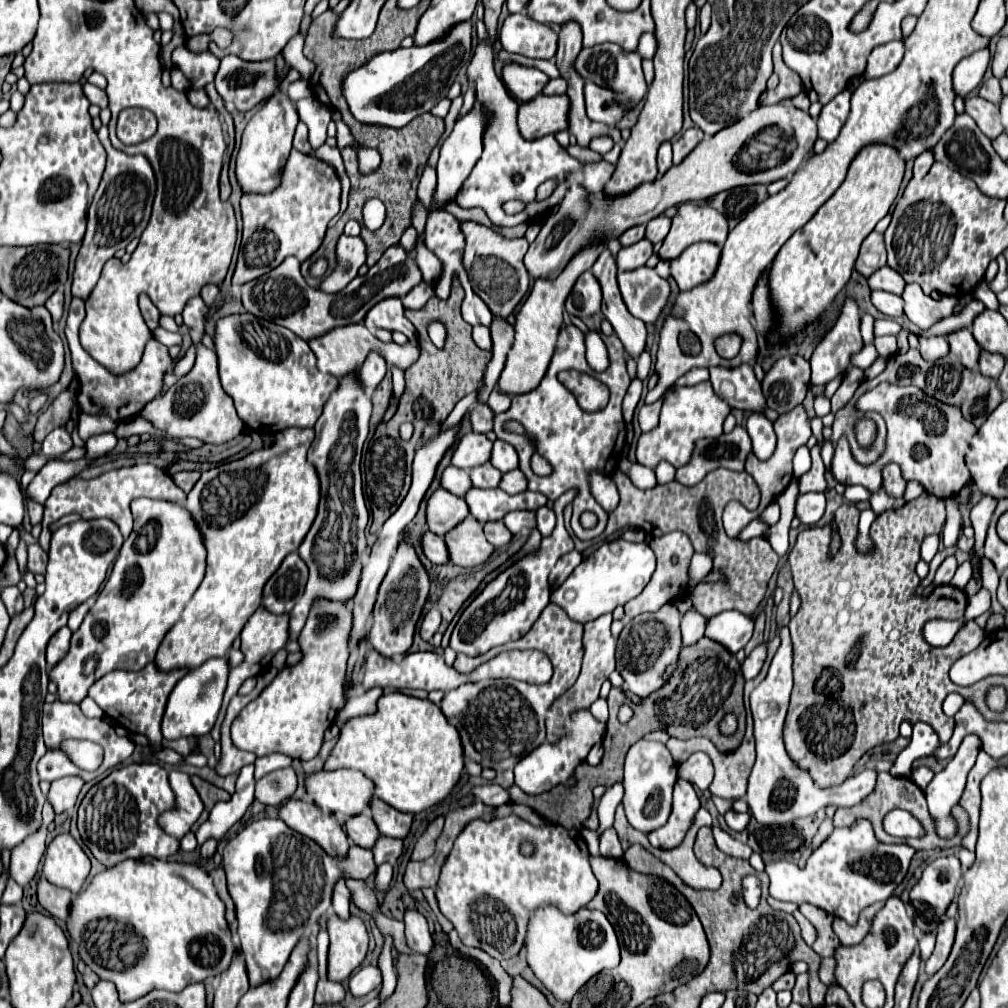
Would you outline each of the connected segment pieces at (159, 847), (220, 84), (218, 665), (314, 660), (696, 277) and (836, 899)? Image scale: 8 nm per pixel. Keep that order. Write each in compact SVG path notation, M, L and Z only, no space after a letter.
M132 763L120 769L114 769L102 783L96 783L86 797L82 799L82 805L78 809L78 829L82 835L82 841L92 851L92 855L106 867L114 867L120 861L126 859L140 859L140 857L156 857L166 859L174 855L180 849L178 839L166 835L158 827L158 815L174 805L174 793L168 783L168 773L156 763Z
M226 55L220 61L220 69L216 73L214 85L218 89L218 93L222 95L224 101L232 101L236 105L238 111L250 111L252 107L256 107L260 101L268 99L278 87L280 83L286 79L286 71L282 75L276 73L276 61L268 59L268 61L258 61L258 63L250 63L250 61L242 61L236 55Z
M226 657L222 659L210 659L198 669L192 669L186 677L182 677L176 687L172 689L168 703L166 703L166 713L162 721L162 735L164 739L180 739L180 737L200 737L210 733L220 705L222 705L222 695L226 689L226 679L228 679L228 661Z
M314 601L314 609L310 609L310 617L302 627L298 637L298 645L302 651L302 659L292 665L280 669L274 681L246 705L230 727L232 743L236 749L250 751L256 757L264 757L270 753L284 753L292 759L314 759L322 747L324 731L334 723L336 713L346 705L346 669L350 655L350 629L352 629L352 611L348 601Z
M710 243L688 245L682 255L670 261L670 275L676 279L680 291L688 291L704 281L708 281L720 259L720 247Z
M858 819L856 825L836 827L834 833L816 851L812 851L802 869L786 861L766 865L766 873L770 877L770 897L798 905L812 903L854 925L864 907L872 905L874 901L886 901L894 893L894 889L906 877L912 855L914 849L904 843L880 843L870 821Z

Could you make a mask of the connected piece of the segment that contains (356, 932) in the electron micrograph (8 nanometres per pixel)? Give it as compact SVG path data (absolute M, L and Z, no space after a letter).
M330 915L326 921L330 935L330 953L328 953L328 979L346 981L354 969L362 965L368 953L368 931L358 915L340 919Z

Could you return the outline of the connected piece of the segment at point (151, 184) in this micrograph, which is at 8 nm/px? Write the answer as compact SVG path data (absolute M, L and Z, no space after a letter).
M102 127L98 131L98 137L108 153L108 163L104 177L100 181L100 187L94 195L94 201L88 209L88 229L82 241L82 247L76 257L76 267L72 275L72 295L88 299L90 291L94 289L94 283L100 277L100 271L104 263L114 257L118 249L124 249L134 237L140 237L140 233L146 229L152 201L156 193L156 177L150 161L144 155L124 155L122 151L114 149L108 139L108 129Z

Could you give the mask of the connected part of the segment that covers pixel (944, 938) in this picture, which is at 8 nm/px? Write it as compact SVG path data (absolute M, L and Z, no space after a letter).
M946 919L938 931L938 939L936 939L936 947L930 955L930 959L926 961L926 973L934 975L948 959L952 943L954 943L954 933L956 933L956 919Z

